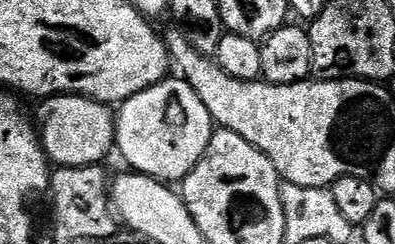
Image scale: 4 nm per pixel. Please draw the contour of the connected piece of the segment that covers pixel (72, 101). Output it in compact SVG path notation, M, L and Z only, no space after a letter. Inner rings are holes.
M56 95L46 98L39 109L39 121L43 126L38 126L37 133L41 138L44 154L52 166L55 167L85 167L106 162L107 152L112 152L115 145L115 121L113 113L108 106L100 101L78 95Z

